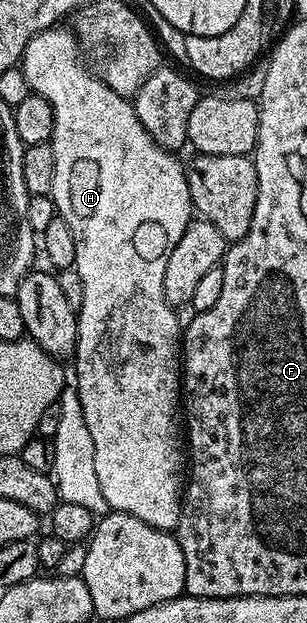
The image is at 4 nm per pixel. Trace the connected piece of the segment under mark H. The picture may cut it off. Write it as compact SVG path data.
M54 26L46 32L39 33L25 48L19 69L29 84L30 93L43 97L53 108L55 126L53 127L52 146L55 154L55 186L53 187L53 205L57 207L57 215L61 216L67 226L71 226L71 234L75 234L75 267L79 278L83 278L83 306L76 309L77 313L77 381L75 387L79 394L79 402L83 406L83 416L87 422L87 430L91 434L91 442L95 442L95 471L99 477L99 486L103 489L103 498L107 498L110 509L114 512L131 514L139 518L139 522L147 522L147 526L155 526L164 532L173 532L181 517L181 501L183 485L187 480L187 448L183 443L183 432L179 427L179 409L183 404L183 364L173 357L173 332L175 333L176 311L165 300L163 294L163 270L167 270L167 258L171 258L171 250L175 250L175 242L183 238L195 213L191 202L191 190L185 177L186 165L180 164L174 153L160 148L147 134L143 122L135 114L132 103L126 97L115 94L111 86L107 86L99 77L89 71L77 47L77 37L65 26Z

